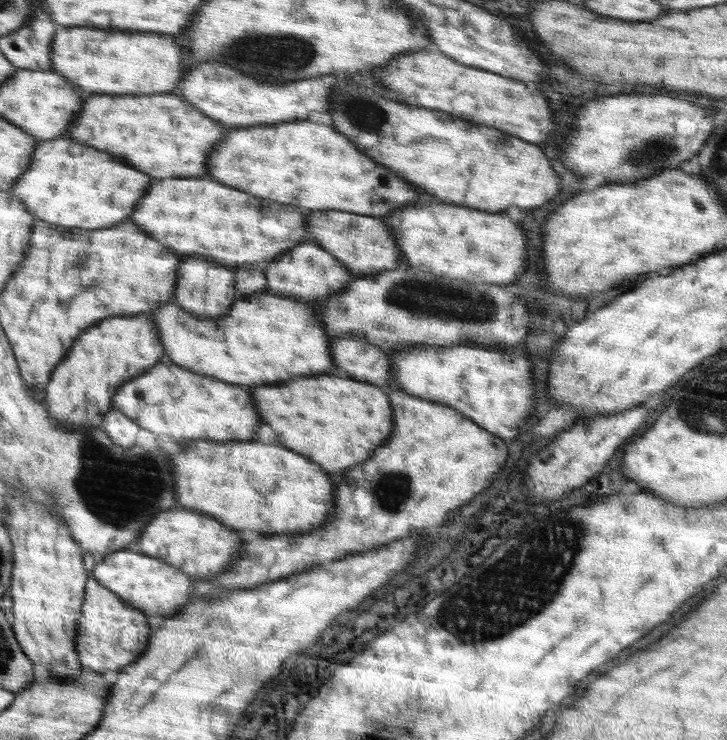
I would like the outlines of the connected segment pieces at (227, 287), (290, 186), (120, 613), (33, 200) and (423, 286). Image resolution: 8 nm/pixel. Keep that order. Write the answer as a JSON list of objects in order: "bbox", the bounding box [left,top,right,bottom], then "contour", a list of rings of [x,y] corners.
[{"bbox":[174,255,239,320],"contour":[[[196,255],[183,258],[178,268],[174,294],[176,304],[184,312],[188,312],[194,318],[202,318],[202,320],[216,320],[228,314],[230,306],[239,298],[233,268],[220,265],[208,257]]]},{"bbox":[206,119,422,216],"contour":[[[325,119],[233,128],[214,146],[206,176],[248,194],[270,198],[301,210],[348,211],[386,216],[394,208],[418,202],[422,190],[376,164]]]},{"bbox":[76,578,157,673],"contour":[[[94,578],[87,580],[83,616],[78,624],[76,651],[84,668],[99,673],[107,670],[119,671],[137,661],[150,642],[152,633],[157,629],[148,615],[140,609],[124,602],[115,592],[100,585]]]},{"bbox":[9,137,154,230],"contour":[[[70,137],[42,141],[36,148],[32,167],[9,190],[34,217],[48,224],[98,230],[123,223],[136,211],[136,204],[154,179],[123,158]]]},{"bbox":[309,266,530,350],"contour":[[[400,266],[376,275],[356,276],[342,294],[309,304],[324,323],[326,333],[336,339],[354,337],[384,350],[408,350],[414,345],[448,347],[481,344],[486,347],[520,345],[530,332],[530,304],[512,294],[510,288],[469,283],[420,269]]]}]

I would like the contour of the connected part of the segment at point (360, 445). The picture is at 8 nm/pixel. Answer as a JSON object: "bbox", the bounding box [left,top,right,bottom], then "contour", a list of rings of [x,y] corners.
{"bbox":[254,376,394,481],"contour":[[[314,376],[314,378],[300,378],[290,380],[282,386],[262,386],[254,388],[254,400],[256,408],[260,408],[260,416],[264,424],[268,424],[280,440],[282,446],[308,456],[311,461],[320,464],[326,475],[333,481],[342,480],[344,470],[354,468],[370,458],[374,450],[384,446],[392,434],[394,418],[390,408],[387,388],[372,386],[366,382],[356,382],[350,378],[336,378],[336,376]]]}

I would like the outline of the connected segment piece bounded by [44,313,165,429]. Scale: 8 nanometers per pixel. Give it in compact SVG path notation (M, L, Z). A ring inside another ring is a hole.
M150 313L116 316L102 322L96 328L90 327L88 332L75 340L66 358L46 383L44 405L62 427L82 427L85 423L84 412L88 410L89 403L92 406L97 404L99 412L92 424L102 424L102 416L112 409L116 391L129 380L150 371L158 362L165 361L164 345L158 337L154 317Z

